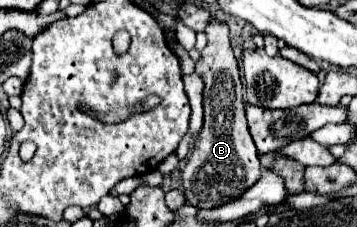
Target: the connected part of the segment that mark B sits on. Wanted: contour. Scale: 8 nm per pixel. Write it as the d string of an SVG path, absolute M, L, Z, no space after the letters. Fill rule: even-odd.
M212 17L206 35L208 45L202 49L202 57L196 63L196 73L204 79L204 125L190 159L182 169L182 193L186 195L186 203L198 209L214 209L238 199L262 175L258 151L246 125L242 83L238 61L228 39L228 25Z

